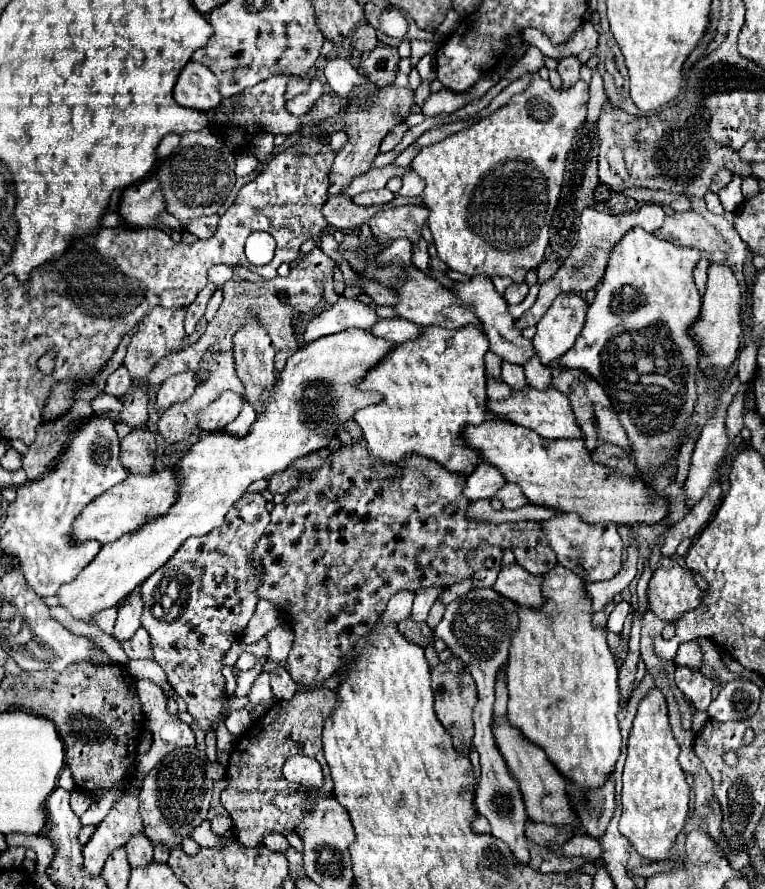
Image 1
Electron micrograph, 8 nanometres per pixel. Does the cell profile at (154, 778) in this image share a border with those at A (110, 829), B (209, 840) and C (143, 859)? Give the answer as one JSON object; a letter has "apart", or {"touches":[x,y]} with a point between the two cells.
{"A":{"touches":[139,811]},"B":{"touches":[196,826]},"C":{"touches":[147,837]}}

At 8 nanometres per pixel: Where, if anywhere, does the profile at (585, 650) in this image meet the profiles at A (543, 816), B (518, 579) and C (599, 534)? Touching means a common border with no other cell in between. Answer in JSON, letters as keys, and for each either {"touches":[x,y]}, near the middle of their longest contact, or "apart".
{"A":{"touches":[536,744]},"B":{"touches":[541,594]},"C":{"touches":[572,571]}}

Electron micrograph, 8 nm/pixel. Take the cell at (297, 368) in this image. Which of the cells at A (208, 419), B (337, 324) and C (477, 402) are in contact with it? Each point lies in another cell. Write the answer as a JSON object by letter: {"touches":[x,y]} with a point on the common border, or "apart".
{"A":{"touches":[212,431]},"B":{"touches":[338,332]},"C":{"touches":[370,391]}}

